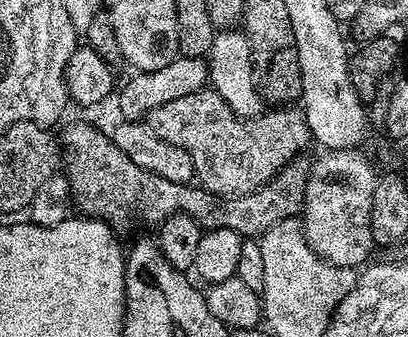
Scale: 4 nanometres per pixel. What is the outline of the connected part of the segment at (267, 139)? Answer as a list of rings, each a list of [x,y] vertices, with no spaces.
[[[205,86],[198,92],[186,94],[176,101],[156,106],[148,115],[150,129],[164,142],[180,146],[192,158],[192,166],[197,183],[217,196],[247,196],[262,188],[278,175],[280,169],[303,155],[306,147],[311,147],[312,137],[306,121],[305,111],[298,106],[274,106],[265,114],[253,118],[237,116],[214,92],[213,87]]]

